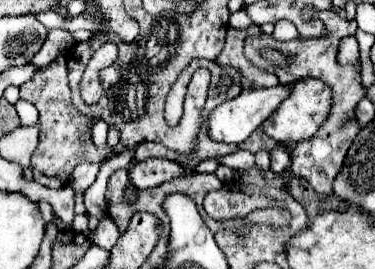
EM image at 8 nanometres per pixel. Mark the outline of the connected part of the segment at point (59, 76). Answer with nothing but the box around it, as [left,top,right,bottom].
[20,54,110,188]

